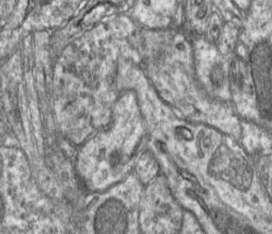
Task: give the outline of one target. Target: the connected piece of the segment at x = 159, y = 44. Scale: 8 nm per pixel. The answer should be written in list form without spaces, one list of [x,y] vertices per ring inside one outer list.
[[[142,28],[145,74],[161,99],[172,107],[184,120],[205,124],[240,141],[241,121],[232,102],[221,102],[209,96],[196,78],[193,48],[190,36],[176,28]]]

